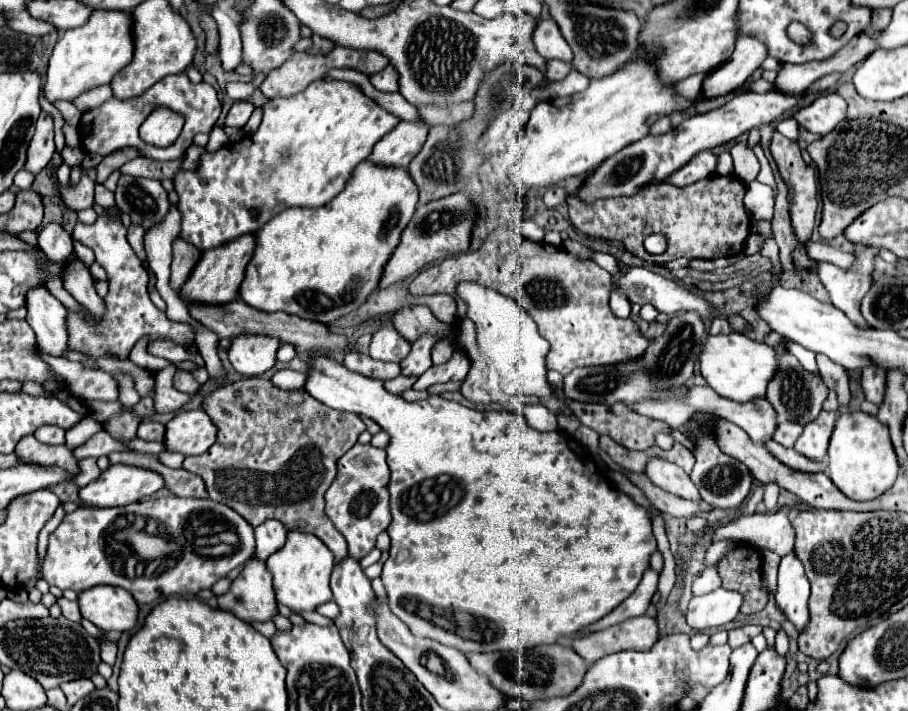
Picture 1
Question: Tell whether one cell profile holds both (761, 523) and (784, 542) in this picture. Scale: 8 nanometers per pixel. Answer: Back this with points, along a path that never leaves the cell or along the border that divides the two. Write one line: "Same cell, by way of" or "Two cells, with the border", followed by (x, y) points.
Same cell, by way of (777, 530)

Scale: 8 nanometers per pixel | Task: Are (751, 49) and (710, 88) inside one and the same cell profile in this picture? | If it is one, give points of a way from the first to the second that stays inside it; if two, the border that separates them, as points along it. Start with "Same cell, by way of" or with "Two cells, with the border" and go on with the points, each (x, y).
Same cell, by way of (732, 70)

